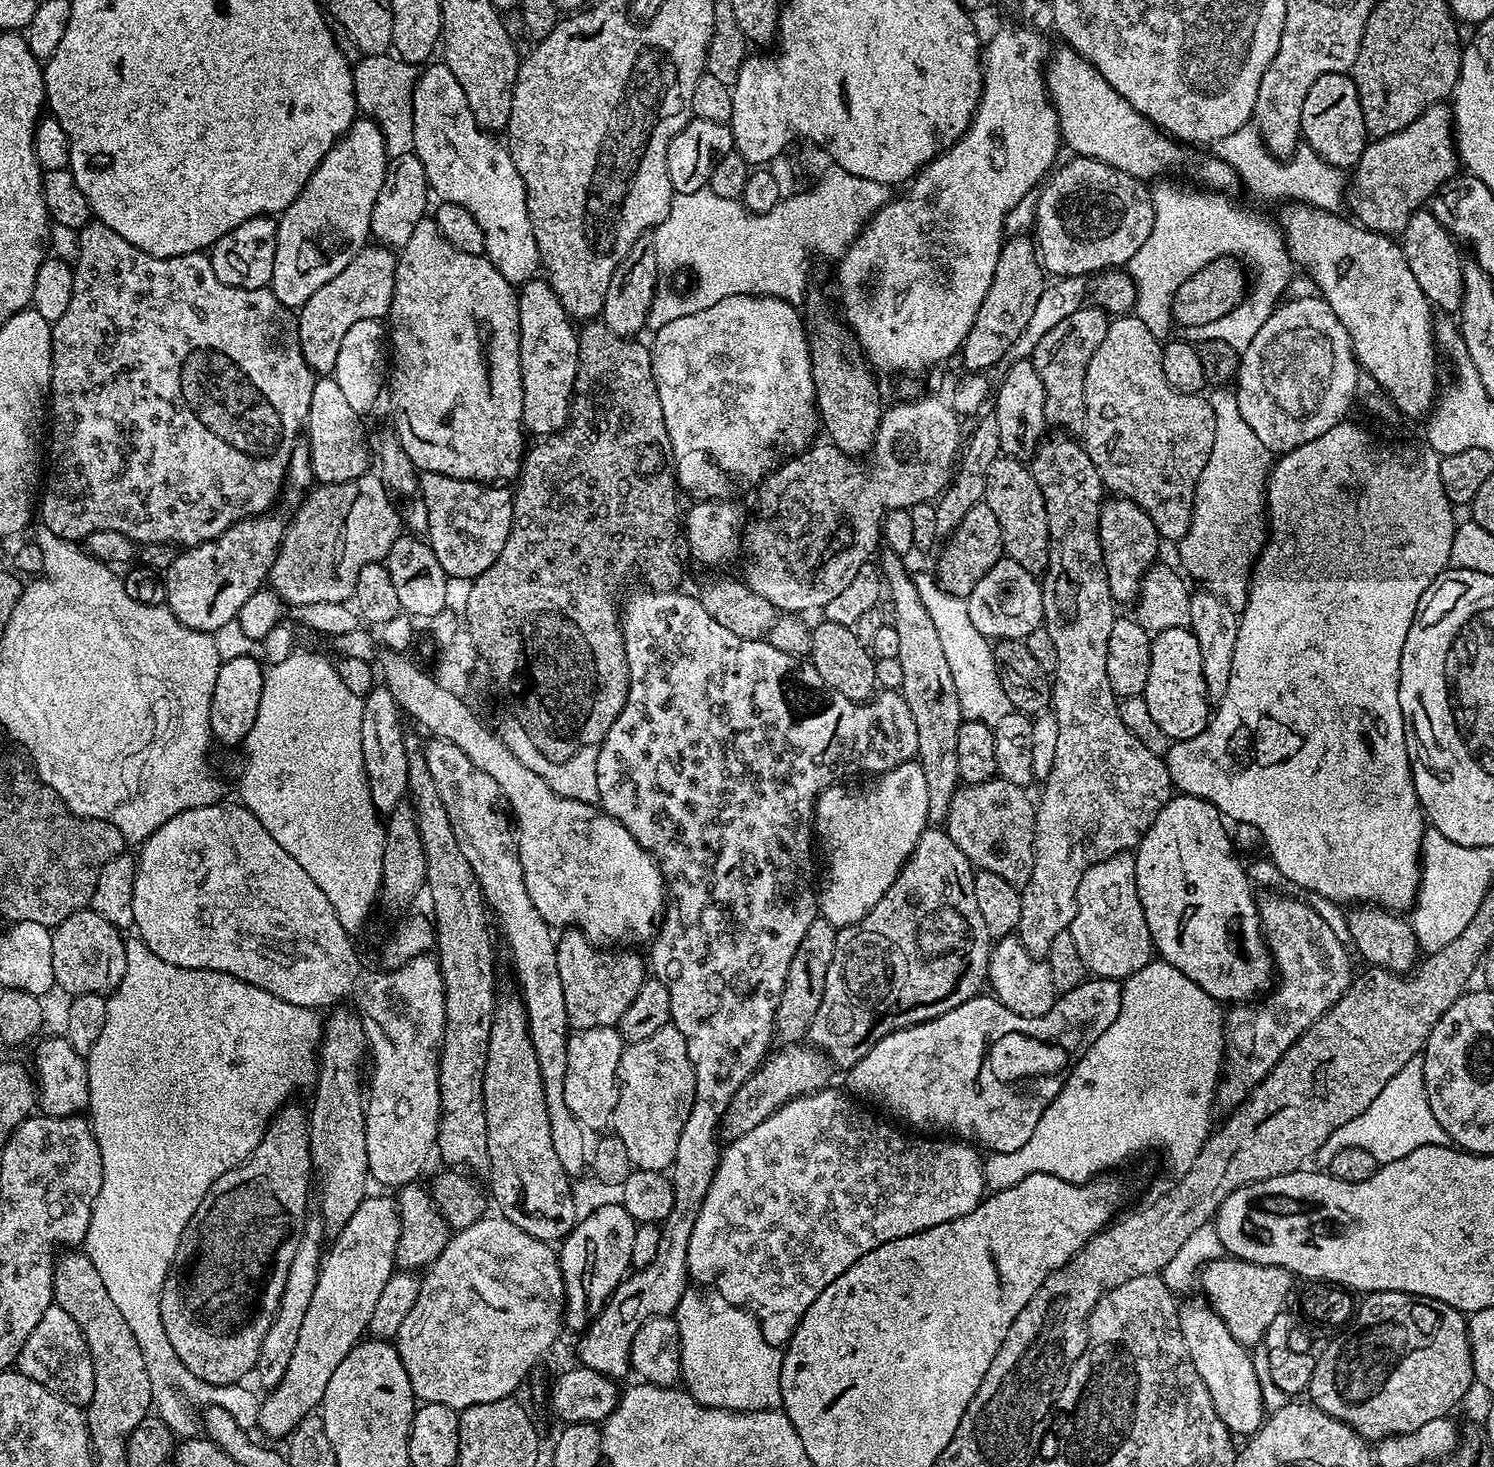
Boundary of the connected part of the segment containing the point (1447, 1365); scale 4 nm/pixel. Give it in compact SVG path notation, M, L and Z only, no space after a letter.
M1369 1292L1359 1301L1350 1331L1325 1344L1328 1345L1324 1353L1316 1356L1314 1374L1306 1389L1307 1399L1369 1442L1410 1434L1418 1426L1434 1422L1434 1418L1449 1415L1451 1408L1474 1388L1465 1313L1434 1298L1411 1296L1408 1292Z

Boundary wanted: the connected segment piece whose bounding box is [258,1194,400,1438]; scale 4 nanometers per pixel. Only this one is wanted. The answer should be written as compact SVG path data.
M369 1195L354 1210L354 1218L346 1222L346 1226L335 1233L336 1241L323 1253L320 1268L317 1274L317 1284L310 1306L307 1307L306 1316L302 1321L302 1328L298 1333L298 1340L294 1345L289 1364L285 1373L276 1386L261 1399L258 1428L268 1436L287 1437L296 1429L296 1424L313 1410L319 1409L324 1402L326 1386L330 1383L330 1374L338 1370L342 1358L350 1354L355 1344L360 1343L362 1337L368 1332L368 1323L387 1280L393 1276L396 1265L395 1250L400 1236L400 1220L397 1212L397 1201L384 1196Z

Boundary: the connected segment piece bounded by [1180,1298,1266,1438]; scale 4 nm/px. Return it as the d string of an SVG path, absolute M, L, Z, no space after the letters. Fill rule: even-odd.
M1200 1298L1189 1304L1180 1304L1180 1329L1182 1338L1186 1338L1186 1350L1190 1350L1194 1370L1202 1374L1202 1382L1206 1382L1210 1398L1214 1398L1214 1410L1218 1410L1218 1418L1222 1418L1225 1426L1237 1437L1251 1436L1266 1419L1262 1386L1255 1373L1251 1351L1236 1341L1226 1322L1222 1322L1222 1318L1218 1318L1218 1314Z

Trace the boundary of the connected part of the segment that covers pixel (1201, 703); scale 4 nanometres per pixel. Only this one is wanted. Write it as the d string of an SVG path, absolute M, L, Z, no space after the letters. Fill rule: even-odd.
M1191 627L1162 630L1152 636L1150 678L1146 678L1143 697L1154 722L1162 729L1162 734L1168 736L1169 741L1189 740L1206 730L1210 719L1210 701L1206 678L1202 678L1202 650L1198 650L1198 638L1194 638Z

